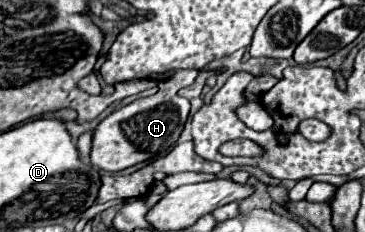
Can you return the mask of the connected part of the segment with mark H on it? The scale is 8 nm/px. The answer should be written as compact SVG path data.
M179 71L175 77L167 81L159 81L159 91L151 97L137 99L119 111L105 117L95 133L93 133L93 147L91 147L91 163L97 169L117 173L127 167L133 167L143 161L151 161L157 157L163 157L171 151L171 147L177 143L183 125L189 115L189 101L185 97L179 97L177 91L181 87L187 87L195 81L197 71Z

